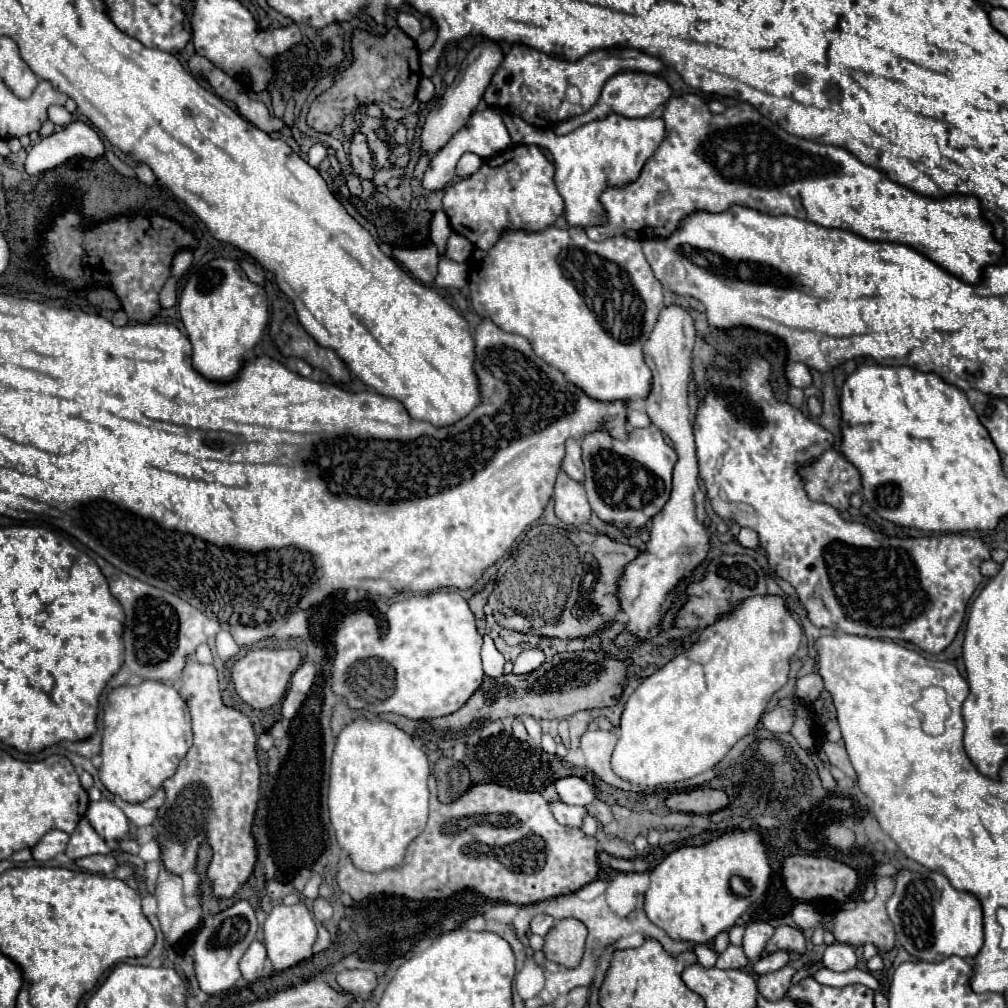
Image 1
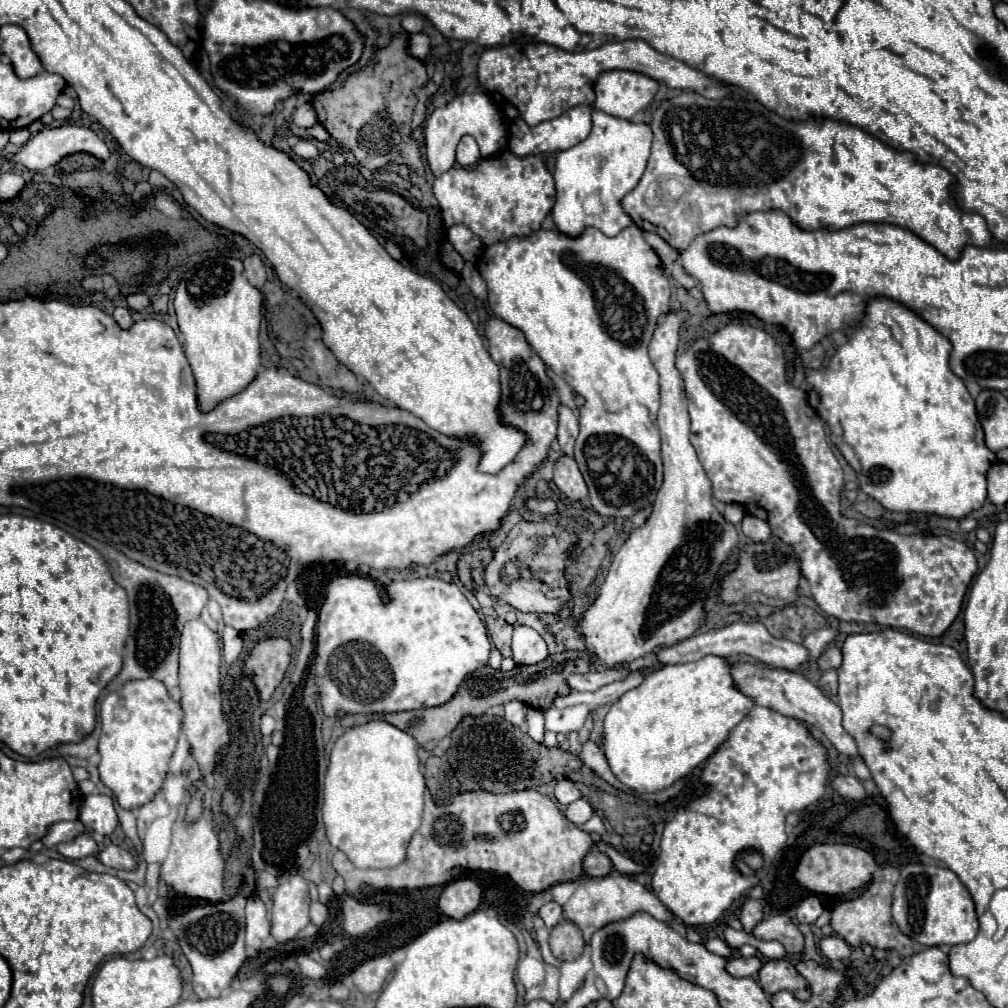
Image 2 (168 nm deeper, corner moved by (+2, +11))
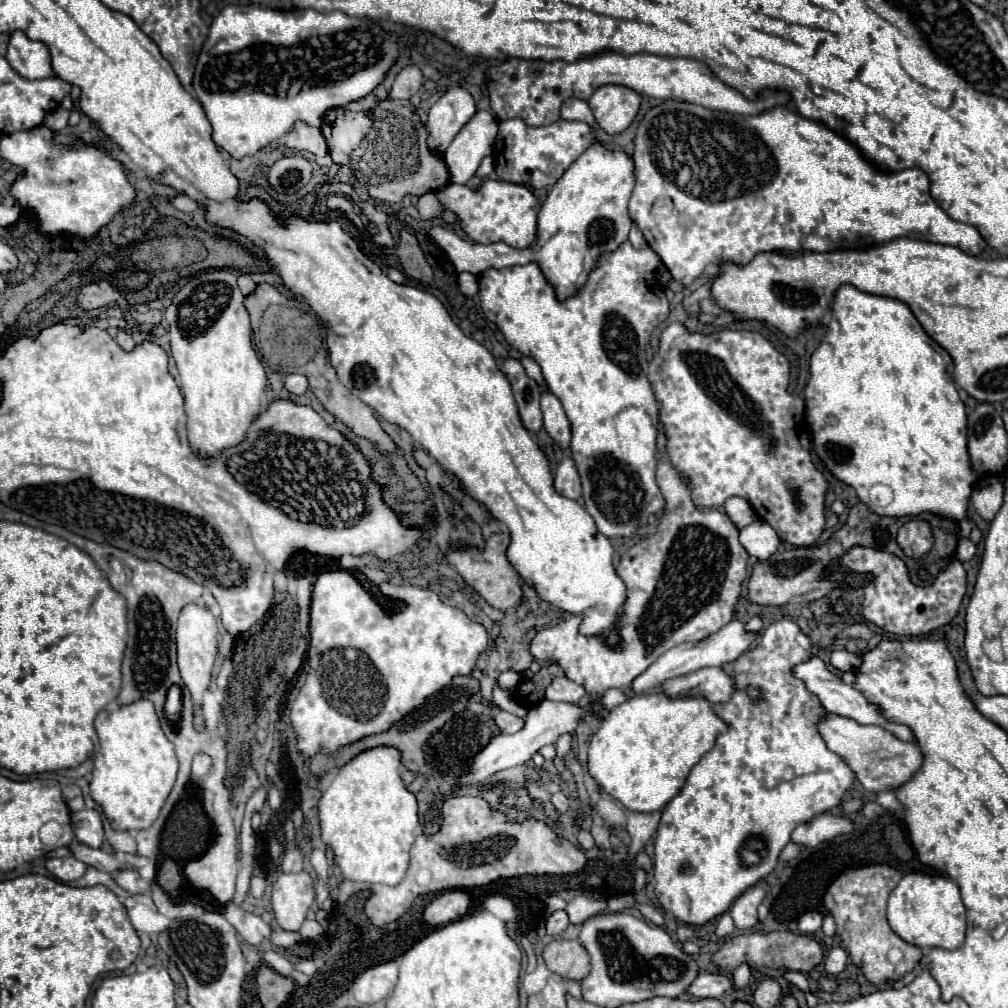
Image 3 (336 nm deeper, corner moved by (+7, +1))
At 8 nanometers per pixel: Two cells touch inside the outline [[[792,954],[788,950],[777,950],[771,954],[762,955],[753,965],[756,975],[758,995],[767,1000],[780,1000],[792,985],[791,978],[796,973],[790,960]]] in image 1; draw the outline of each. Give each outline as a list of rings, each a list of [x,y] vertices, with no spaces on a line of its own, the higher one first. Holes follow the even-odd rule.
[[[777,950],[777,952],[771,954],[764,953],[752,968],[756,975],[764,975],[789,965],[791,959],[792,954],[790,954],[788,950]]]
[[[787,965],[775,972],[758,975],[756,977],[758,995],[767,998],[767,1000],[780,1000],[792,985],[791,978],[795,973],[796,969]]]

